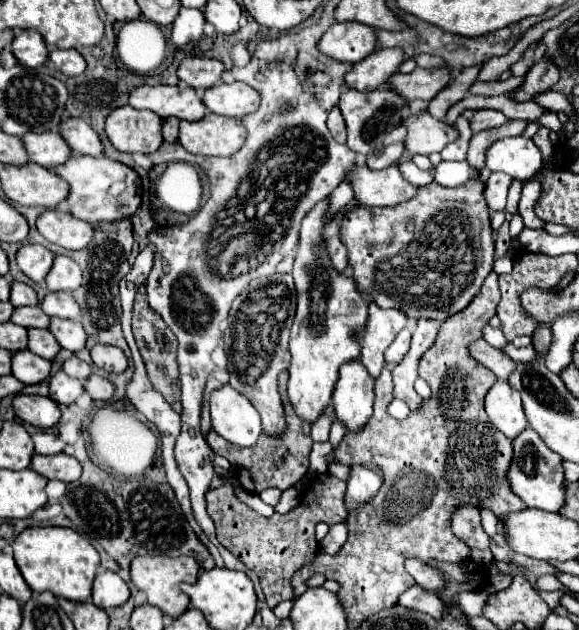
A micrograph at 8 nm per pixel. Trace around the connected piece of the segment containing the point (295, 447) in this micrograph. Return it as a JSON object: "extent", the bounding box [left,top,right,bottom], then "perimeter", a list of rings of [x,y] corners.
{"extent":[205,372,313,494],"perimeter":[[[281,372],[279,374],[279,396],[281,396],[281,402],[283,402],[287,428],[279,436],[267,436],[265,432],[261,432],[257,444],[251,446],[251,448],[233,446],[231,442],[223,440],[213,430],[209,430],[209,434],[205,436],[205,440],[213,448],[213,452],[219,454],[219,456],[225,456],[231,462],[233,470],[237,472],[239,486],[243,490],[247,490],[249,494],[259,494],[261,490],[271,488],[271,486],[275,486],[279,490],[287,490],[287,488],[291,488],[297,480],[301,480],[307,474],[307,468],[309,468],[309,452],[311,452],[311,446],[313,446],[311,436],[309,436],[311,424],[305,422],[305,420],[301,420],[299,416],[295,416],[293,406],[291,406],[289,398],[287,398],[287,380],[289,380],[289,374],[287,372]]]}

